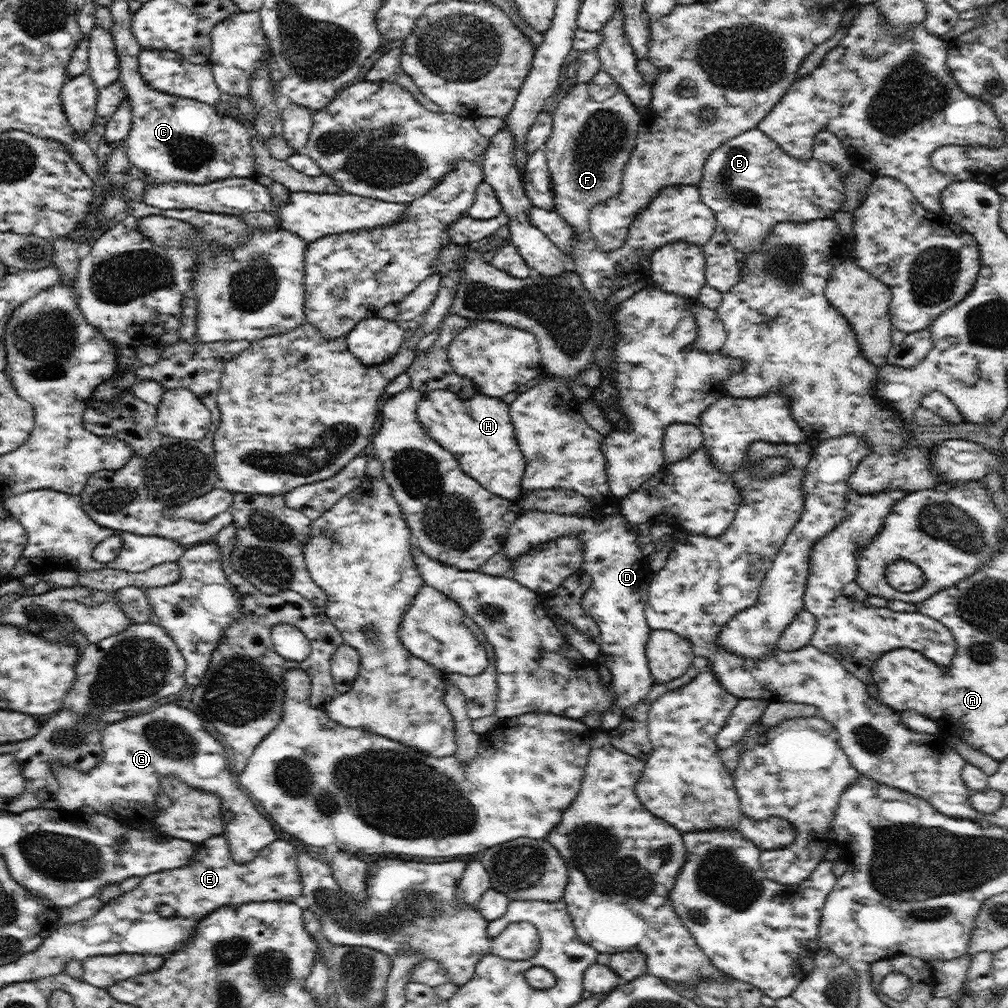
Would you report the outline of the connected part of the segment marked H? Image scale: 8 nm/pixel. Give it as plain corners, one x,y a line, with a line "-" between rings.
450,389
432,390
424,393
417,404
418,421
431,439
436,440
444,450
448,450
458,460
462,470
479,482
486,490
508,498
511,501
522,496
522,477
525,458
520,450
509,414
509,404
498,397
489,397
477,392
470,399
462,399

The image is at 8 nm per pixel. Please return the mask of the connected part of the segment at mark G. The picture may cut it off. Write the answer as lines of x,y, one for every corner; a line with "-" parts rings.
164,704
158,706
154,712
147,711
148,714
137,714
134,717
107,724
100,730
102,735
102,751
104,758
96,768
90,772
80,772
72,770
68,766
62,766
60,760
54,762
54,775
60,783
60,790
56,794
56,800
62,809
76,811
81,806
90,806
97,813
105,814
122,824
151,824
158,816
158,794
162,790
162,782
166,778
178,778
180,782
216,794
222,800
222,820
224,820
224,835
229,842
233,860
238,863
248,863
252,861
264,848
274,842
276,832
270,826
270,822
256,809
254,802
250,800
248,793
241,785
234,784
232,770
228,768
228,755
225,746
214,736
204,730
202,718
196,716
192,710
176,706
176,704

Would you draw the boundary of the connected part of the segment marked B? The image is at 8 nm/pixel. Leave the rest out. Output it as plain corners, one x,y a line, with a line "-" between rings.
758,128
744,132
737,138
719,146
706,160
703,178
696,186
700,198
716,217
717,224
723,226
726,238
734,250
740,254
739,268
746,266
746,260
773,234
774,226
780,222
808,222
830,219
835,212
844,208
845,180
840,179
837,169
814,158
798,161
786,154

